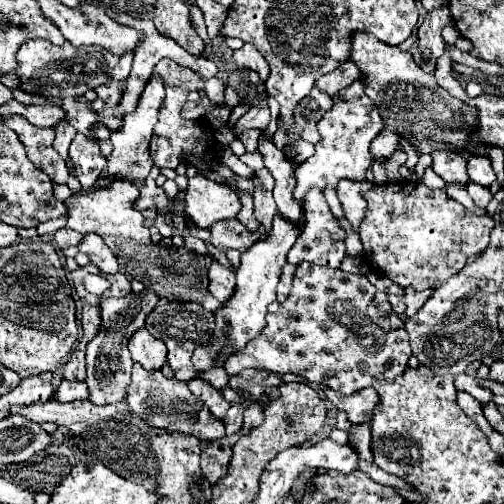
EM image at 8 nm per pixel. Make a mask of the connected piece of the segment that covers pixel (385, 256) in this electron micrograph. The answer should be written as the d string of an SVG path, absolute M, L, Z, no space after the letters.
M386 182L386 184L382 184L382 186L374 184L368 192L364 192L364 200L368 202L366 216L364 216L362 226L360 226L360 240L362 240L362 244L364 244L364 252L366 252L368 260L370 260L370 262L374 262L378 270L382 270L382 274L384 274L384 276L388 276L390 280L394 280L396 284L400 284L400 286L404 286L404 288L412 286L414 290L426 290L426 288L438 288L438 286L442 286L448 278L452 278L458 270L462 270L462 268L466 266L468 258L472 258L472 256L480 254L480 252L484 250L484 246L488 246L488 242L490 242L490 232L494 230L494 220L492 220L492 216L488 216L488 214L478 216L478 214L474 214L474 212L466 210L460 202L452 200L452 198L450 198L444 190L432 190L432 188L424 186L422 182L396 182L396 184Z

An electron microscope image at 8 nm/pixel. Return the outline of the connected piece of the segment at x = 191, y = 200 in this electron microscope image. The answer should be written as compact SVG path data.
M202 174L190 178L186 190L186 214L196 222L196 226L208 228L218 220L234 218L240 208L238 192L232 186L210 180Z

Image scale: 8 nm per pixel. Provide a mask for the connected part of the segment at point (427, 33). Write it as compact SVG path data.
M448 8L430 10L424 16L424 22L418 28L418 48L420 48L420 52L414 52L416 62L424 70L434 70L436 60L440 58L440 54L446 48L446 42L442 38L442 28L448 22L452 22L452 16L450 16Z

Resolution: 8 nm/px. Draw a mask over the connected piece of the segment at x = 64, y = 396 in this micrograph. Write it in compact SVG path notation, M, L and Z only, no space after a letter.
M62 380L58 392L56 392L58 402L74 402L74 400L88 400L88 386L84 382L74 382L74 380Z

